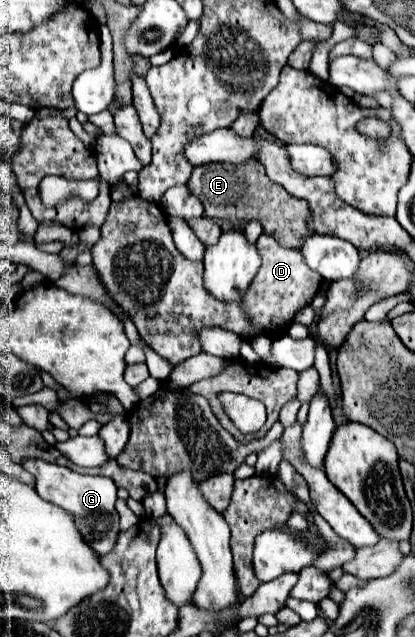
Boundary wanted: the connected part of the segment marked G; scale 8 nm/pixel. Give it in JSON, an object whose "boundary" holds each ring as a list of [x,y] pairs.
{"boundary":[[[25,460],[23,468],[35,476],[37,492],[41,498],[69,510],[75,516],[77,528],[81,530],[85,542],[99,556],[105,556],[107,552],[113,550],[117,536],[119,536],[119,516],[115,510],[117,486],[113,480],[101,478],[101,476],[83,476],[83,474],[77,474],[77,472],[65,468],[65,466],[49,464],[45,460]]]}

